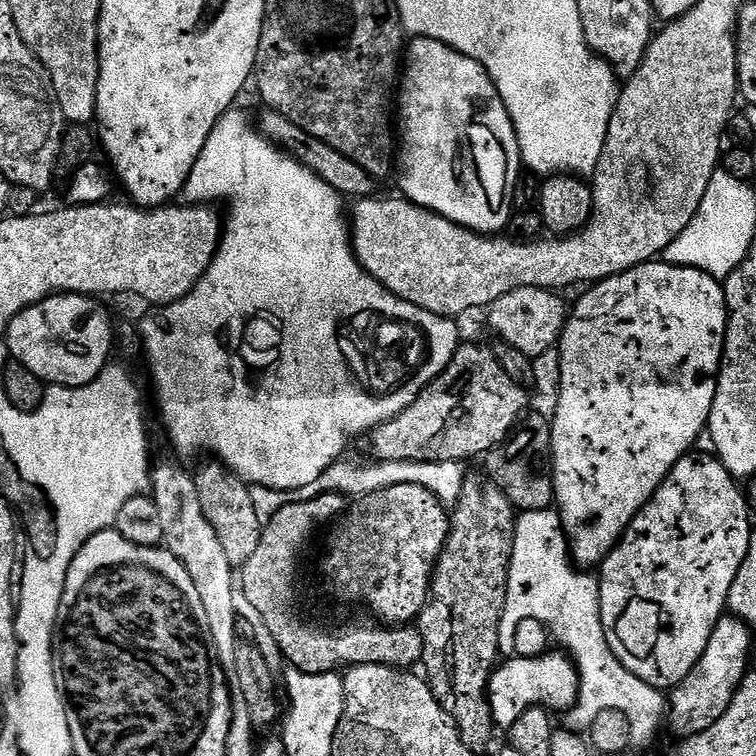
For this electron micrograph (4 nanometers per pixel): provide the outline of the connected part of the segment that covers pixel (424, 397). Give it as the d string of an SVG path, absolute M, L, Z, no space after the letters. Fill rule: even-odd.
M461 343L453 352L450 362L435 378L429 379L428 385L416 393L415 402L402 410L394 418L380 424L367 433L368 448L372 451L373 461L386 462L469 462L477 456L483 458L491 448L503 444L525 415L524 407L528 404L529 394L523 387L511 380L502 370L491 347L483 348L480 344Z

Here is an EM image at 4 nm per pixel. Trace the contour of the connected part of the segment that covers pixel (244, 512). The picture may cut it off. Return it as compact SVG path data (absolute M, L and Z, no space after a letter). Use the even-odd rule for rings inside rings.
M219 462L212 463L204 464L198 470L195 469L194 479L198 490L198 502L202 504L202 514L206 516L206 522L210 522L210 526L214 528L214 534L218 538L218 542L222 544L222 551L226 554L229 563L233 566L242 566L250 558L250 554L254 554L254 550L258 550L262 522L254 511L254 504L250 502L249 485L241 480L232 469L225 468Z

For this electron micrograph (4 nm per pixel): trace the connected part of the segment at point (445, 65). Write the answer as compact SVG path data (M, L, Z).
M417 36L409 39L406 51L402 56L402 75L398 80L398 176L400 172L400 188L404 191L401 192L403 199L411 200L412 203L431 212L437 212L442 218L463 228L469 228L472 232L500 234L507 229L508 219L512 217L514 211L512 195L515 194L516 183L520 180L520 168L522 169L520 143L516 137L510 114L506 110L494 82L488 77L488 72L474 58L470 58L434 38Z

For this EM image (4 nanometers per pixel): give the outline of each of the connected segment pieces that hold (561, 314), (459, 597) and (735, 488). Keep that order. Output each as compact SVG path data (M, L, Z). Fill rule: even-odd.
M519 288L494 302L487 309L486 315L503 343L534 357L546 354L546 350L556 348L560 333L564 331L566 304L559 300L555 291L546 288Z
M469 471L464 478L458 502L450 512L448 540L430 577L428 601L418 617L418 630L422 634L424 658L422 668L428 671L426 683L442 710L452 719L460 731L462 742L473 754L480 754L492 740L494 725L492 711L488 705L488 680L497 667L496 655L500 652L500 619L506 602L508 589L508 567L514 550L514 530L517 513L512 503L494 486L494 482L483 471Z
M699 450L693 451L691 454L683 456L672 467L670 474L660 483L659 490L652 495L650 502L646 502L644 509L632 519L630 526L624 531L624 537L619 540L614 546L614 550L598 568L602 630L614 658L618 658L618 662L622 662L622 666L626 666L626 670L630 670L630 674L634 674L650 687L661 690L671 690L680 685L702 658L712 637L712 631L716 629L716 623L725 615L730 586L734 586L734 578L738 578L738 570L746 558L746 550L750 550L750 538L754 535L754 528L748 521L750 509L741 485L736 477L730 475L726 470L726 466L722 466L722 462L717 460L715 455L707 455L703 456Z

